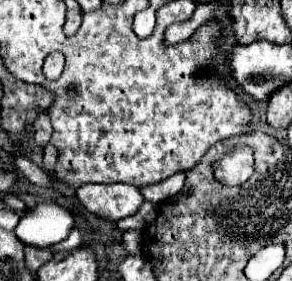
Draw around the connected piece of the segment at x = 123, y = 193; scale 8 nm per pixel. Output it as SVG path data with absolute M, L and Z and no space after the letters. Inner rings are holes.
M86 184L76 190L78 202L100 218L100 208L104 208L104 216L110 222L136 214L142 206L142 194L136 186L130 184Z

